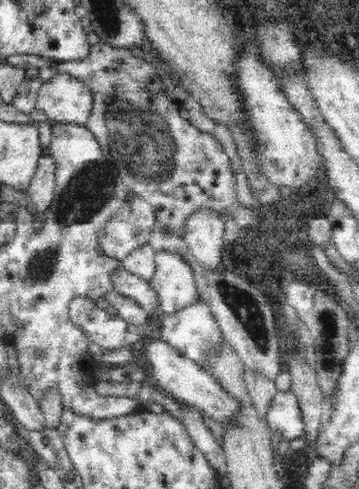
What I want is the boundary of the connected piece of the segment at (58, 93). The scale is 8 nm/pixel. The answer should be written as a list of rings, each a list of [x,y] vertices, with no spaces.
[[[59,70],[41,84],[35,108],[57,123],[86,127],[93,104],[94,95],[88,84],[69,72]]]

